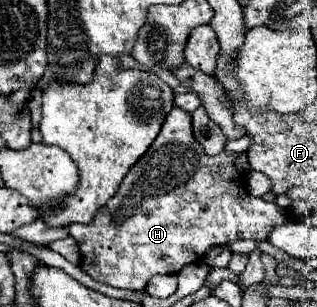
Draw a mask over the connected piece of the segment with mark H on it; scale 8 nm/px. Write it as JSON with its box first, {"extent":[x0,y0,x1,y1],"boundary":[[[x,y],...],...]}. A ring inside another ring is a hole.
{"extent":[68,106,290,290],"boundary":[[[174,106],[146,156],[132,166],[116,196],[110,198],[110,202],[96,214],[94,222],[68,226],[68,234],[76,240],[82,254],[80,268],[106,286],[144,290],[152,276],[178,274],[186,264],[200,262],[212,246],[244,238],[266,240],[274,226],[290,222],[290,214],[278,204],[254,198],[246,192],[246,178],[234,164],[236,156],[238,154],[225,151],[217,156],[208,156],[192,136],[190,112]]]}

